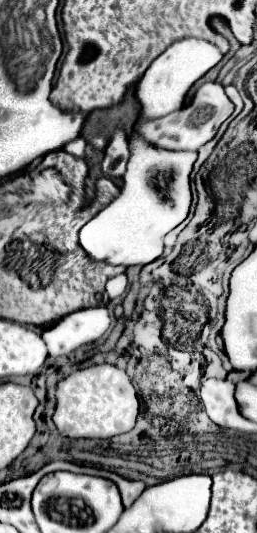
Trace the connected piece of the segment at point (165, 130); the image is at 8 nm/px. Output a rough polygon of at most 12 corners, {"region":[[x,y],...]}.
{"region":[[219,82],[169,116],[137,122],[157,148],[197,152],[235,106]]}

